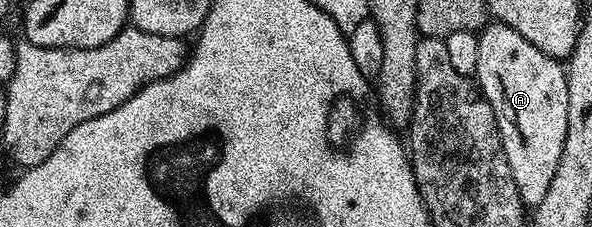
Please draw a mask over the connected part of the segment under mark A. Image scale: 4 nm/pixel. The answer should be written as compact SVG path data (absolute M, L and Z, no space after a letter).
M490 22L488 26L477 35L477 40L479 41L479 65L477 66L475 82L481 94L484 95L486 101L491 105L491 109L497 118L497 128L501 134L501 144L503 145L505 156L507 157L507 165L511 165L511 177L515 177L515 189L519 189L519 197L526 208L535 208L539 205L539 201L543 201L543 196L547 194L551 180L555 178L555 169L559 169L559 157L563 153L563 141L567 137L566 68L562 66L558 60L551 58L547 53L535 49L535 45L531 45L531 41L527 41L527 37L519 37L519 33L515 33L515 29L511 29L506 23Z

